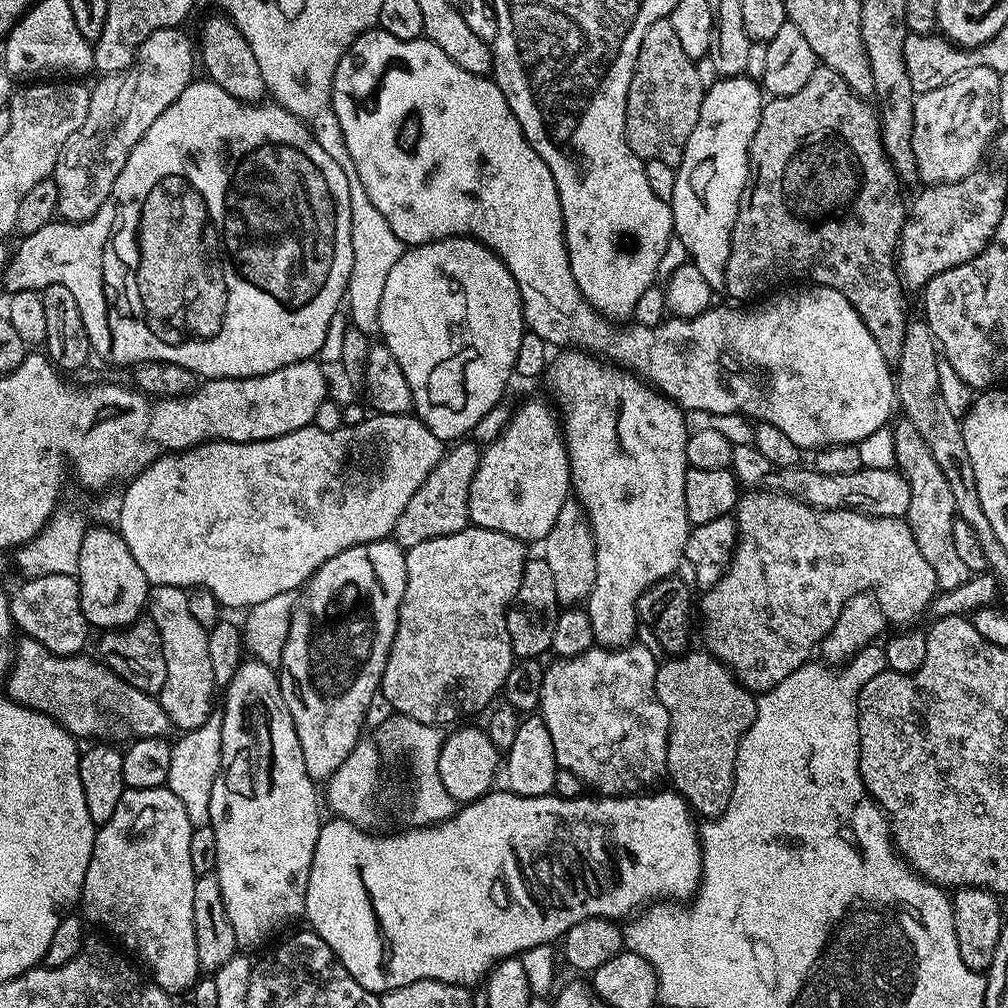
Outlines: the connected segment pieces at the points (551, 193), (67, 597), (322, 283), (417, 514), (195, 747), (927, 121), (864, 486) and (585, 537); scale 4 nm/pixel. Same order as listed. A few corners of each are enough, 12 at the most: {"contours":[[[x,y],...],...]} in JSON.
{"contours":[[[379,26],[334,114],[405,246],[486,245],[527,331],[801,450],[893,419],[825,284],[662,324],[578,290],[550,166],[495,79]],[[33,576],[11,593],[12,622],[56,656],[85,651],[80,582]],[[188,84],[9,293],[93,353],[245,380],[311,360],[350,186],[275,102]],[[453,443],[402,514],[407,550],[469,527],[482,448]],[[223,709],[172,744],[166,786],[195,828],[209,825]],[[972,68],[914,99],[925,185],[979,169],[1001,73]],[[753,445],[732,449],[748,490],[786,492],[811,508],[904,518],[910,486],[896,468],[824,474],[773,467]],[[570,498],[542,541],[560,605],[587,601],[592,523]]]}

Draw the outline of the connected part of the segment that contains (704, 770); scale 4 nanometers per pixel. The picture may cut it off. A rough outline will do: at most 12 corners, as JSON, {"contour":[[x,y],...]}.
{"contour":[[707,650],[656,669],[667,779],[700,818],[730,806],[757,697]]}

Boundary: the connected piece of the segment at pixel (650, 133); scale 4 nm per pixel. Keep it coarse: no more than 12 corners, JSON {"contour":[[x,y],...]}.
{"contour":[[667,18],[642,38],[624,136],[679,166],[704,90]]}

